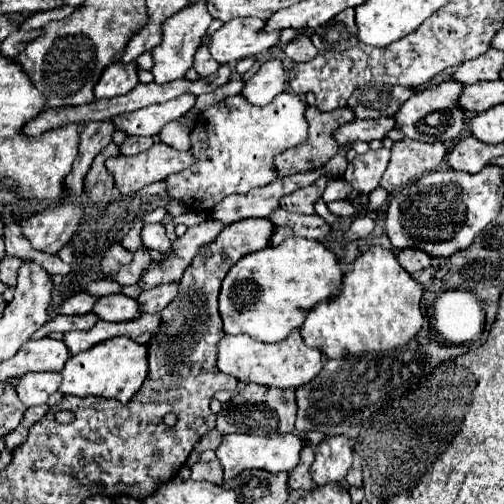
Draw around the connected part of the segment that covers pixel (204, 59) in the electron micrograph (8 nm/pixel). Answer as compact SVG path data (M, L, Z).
M209 35L203 37L199 49L195 51L193 67L195 67L195 71L197 71L201 77L211 75L211 73L215 73L215 71L219 69L219 63L217 63L217 61L211 57L211 53L209 53Z

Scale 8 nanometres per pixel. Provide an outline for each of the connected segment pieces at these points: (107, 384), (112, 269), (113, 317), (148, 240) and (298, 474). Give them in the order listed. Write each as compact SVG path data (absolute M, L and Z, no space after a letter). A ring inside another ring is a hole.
M115 337L109 341L103 341L95 347L89 347L87 351L81 351L73 355L63 371L63 383L59 391L63 395L99 395L105 399L119 399L121 403L127 403L143 385L147 377L147 345L139 345L133 339L127 337Z
M115 243L115 245L111 245L107 249L107 253L105 253L103 261L101 261L101 271L103 271L105 277L111 277L111 275L115 275L119 271L119 267L131 263L131 259L133 259L131 251L127 251L121 243Z
M123 293L101 297L99 303L95 305L93 313L97 313L103 321L115 321L115 323L133 321L133 319L139 319L143 315L139 301L131 299Z
M153 223L153 225L145 225L141 231L141 239L145 247L151 247L155 251L159 251L161 255L169 255L171 253L171 241L165 233L165 227L161 223Z
M305 447L301 451L299 465L291 471L291 477L289 477L289 487L293 491L311 491L313 489L313 479L309 473L311 463L313 463L313 451L311 451L311 447Z

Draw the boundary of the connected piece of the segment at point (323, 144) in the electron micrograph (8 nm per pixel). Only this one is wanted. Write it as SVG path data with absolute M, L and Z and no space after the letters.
M315 105L307 109L305 113L307 117L307 123L309 123L309 137L307 137L307 143L301 143L299 147L293 147L291 151L285 151L283 155L279 155L275 159L275 167L279 167L279 177L285 177L285 175L293 175L293 173L301 173L301 171L311 171L311 169L317 169L321 167L323 163L327 163L337 151L339 151L339 143L333 139L333 133L343 125L343 123L349 123L355 119L355 113L351 107L341 107L341 109L335 109L335 111L321 111L317 109Z

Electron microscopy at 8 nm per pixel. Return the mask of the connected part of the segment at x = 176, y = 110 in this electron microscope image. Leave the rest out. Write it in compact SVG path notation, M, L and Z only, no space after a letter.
M179 95L171 101L119 115L113 121L117 129L125 131L127 135L155 135L165 123L185 115L195 105L195 99L195 95Z

